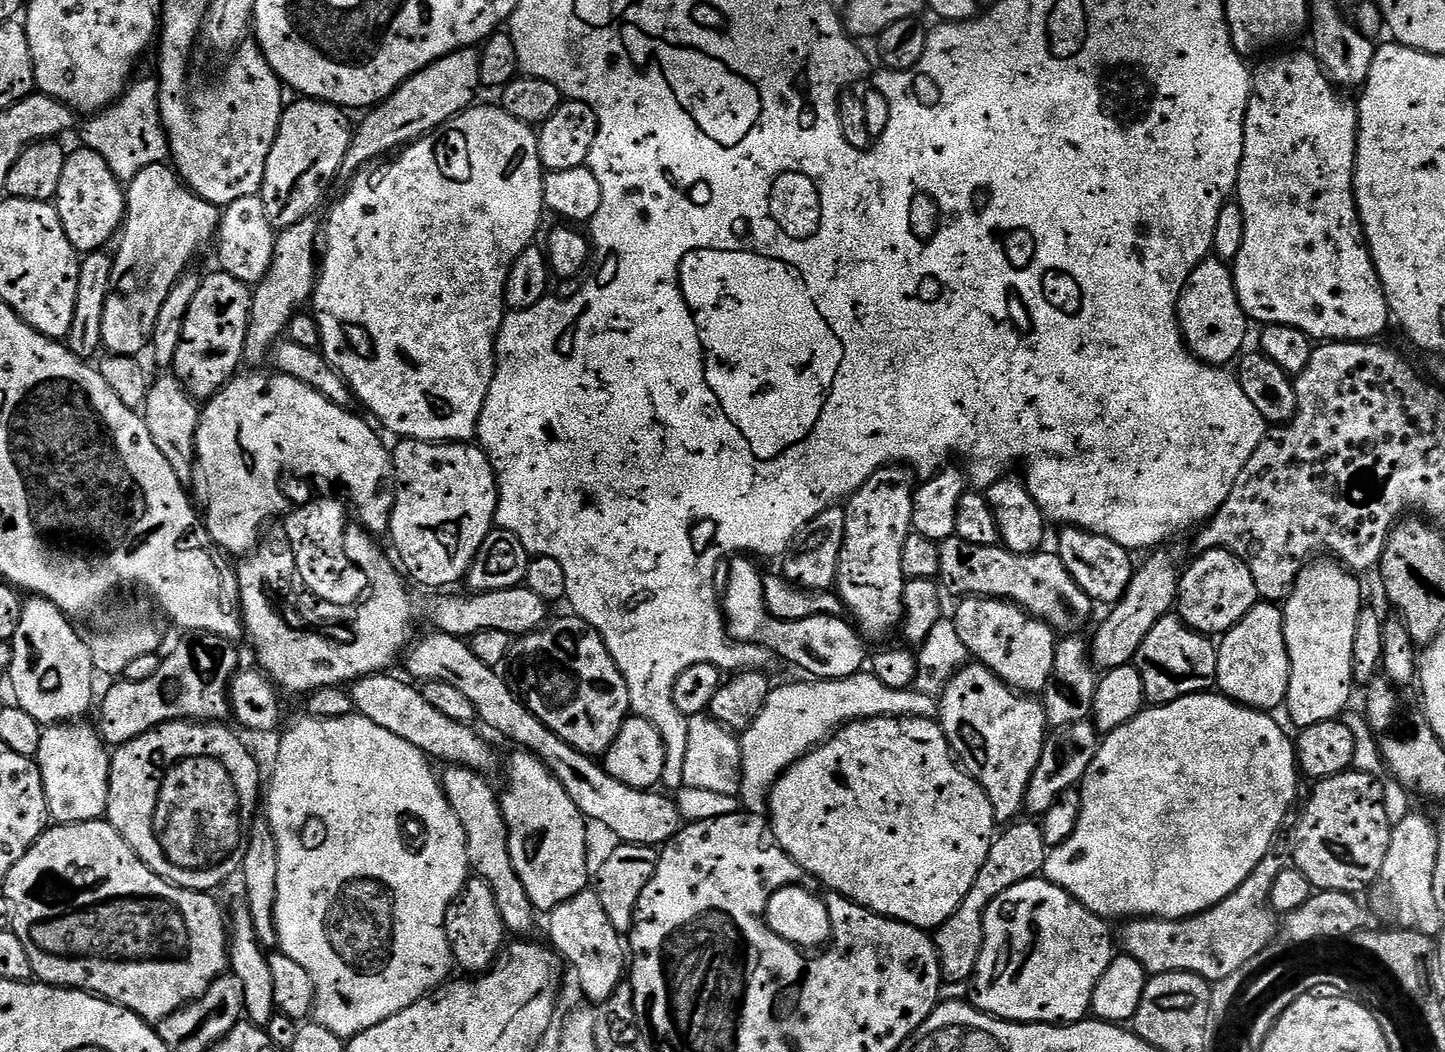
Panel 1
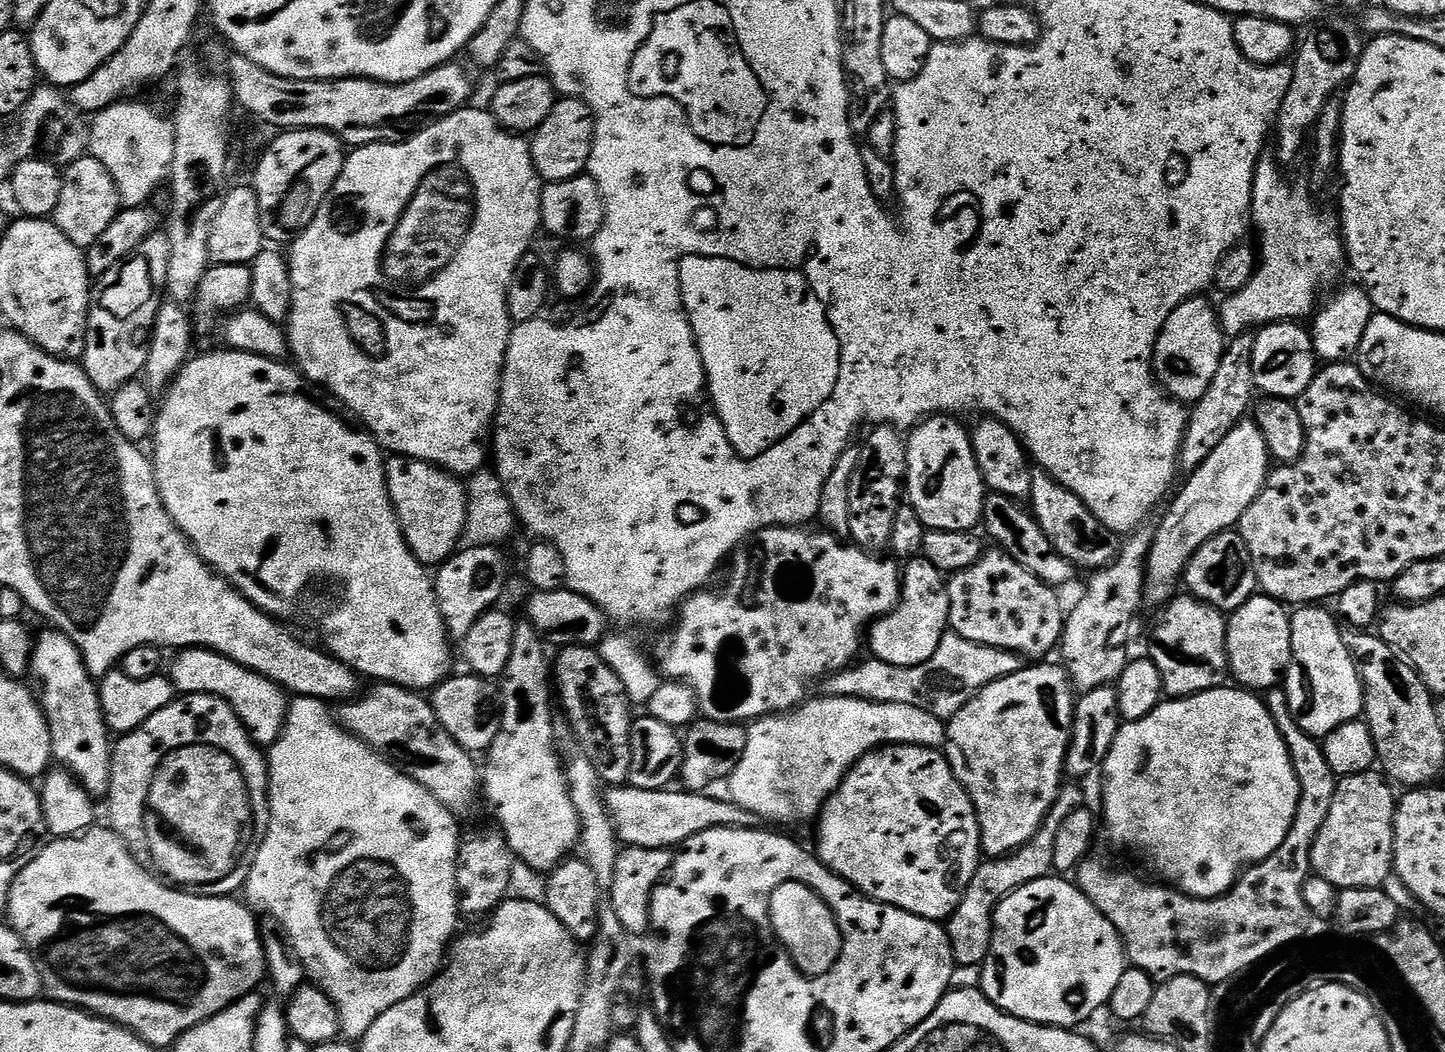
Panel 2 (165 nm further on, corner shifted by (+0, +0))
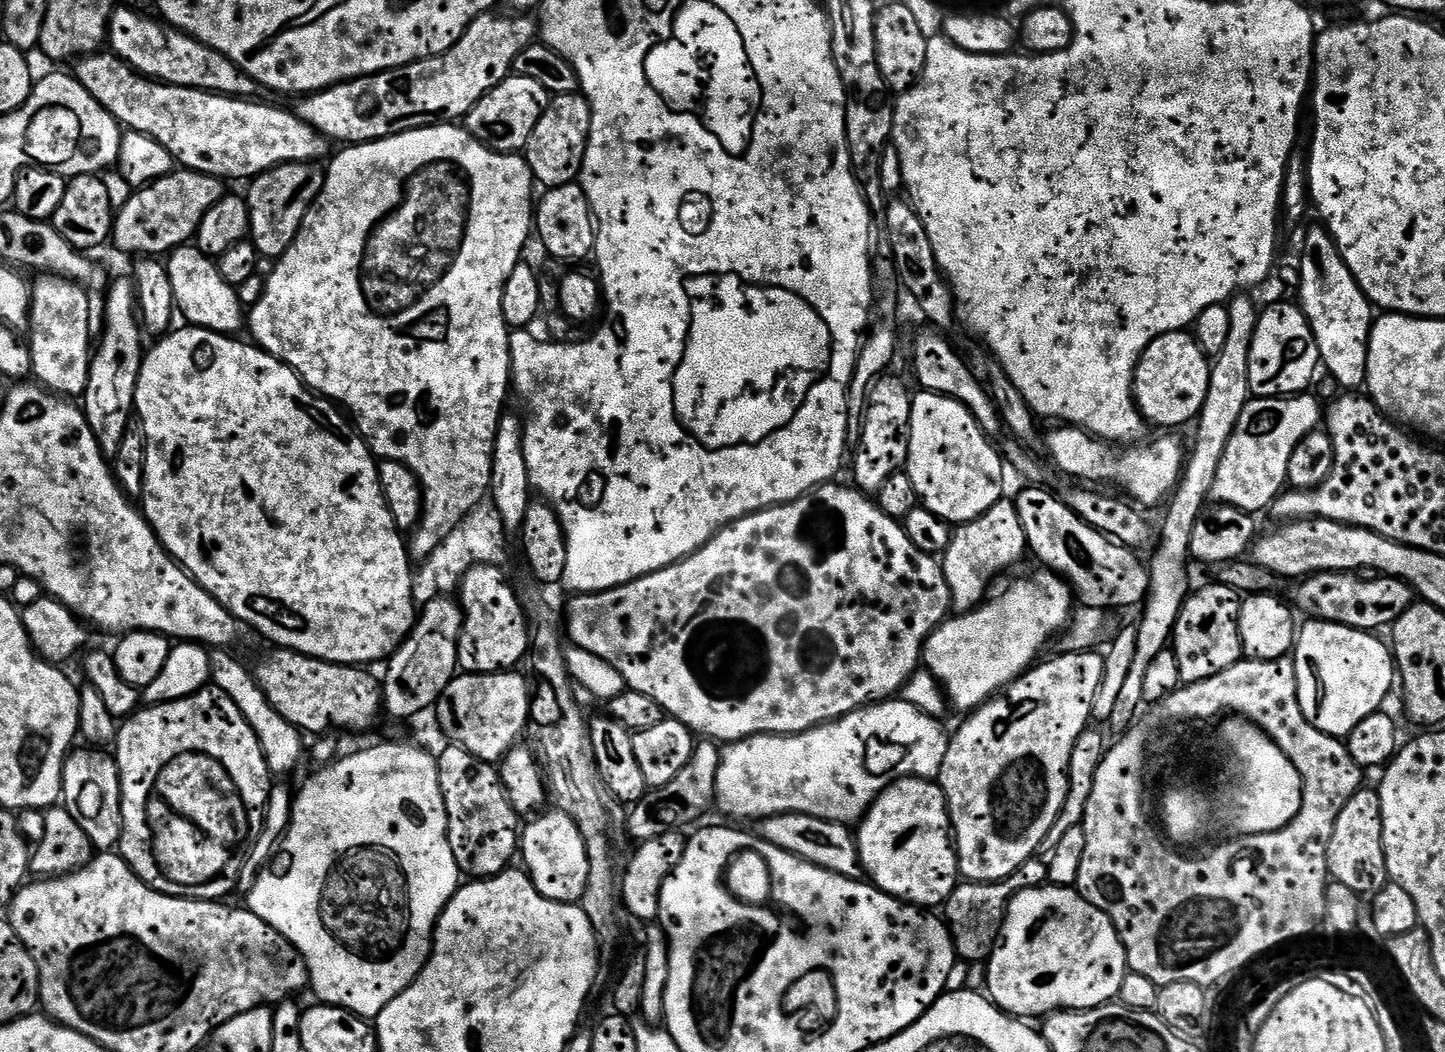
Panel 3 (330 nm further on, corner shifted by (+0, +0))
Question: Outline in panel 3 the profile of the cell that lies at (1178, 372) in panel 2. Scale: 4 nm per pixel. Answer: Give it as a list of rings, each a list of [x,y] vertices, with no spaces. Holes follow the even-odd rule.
[[[1191,331],[1167,332],[1154,338],[1136,367],[1134,395],[1140,415],[1149,425],[1161,424],[1164,430],[1176,430],[1179,424],[1191,425],[1206,402],[1211,373],[1210,357],[1200,349]]]

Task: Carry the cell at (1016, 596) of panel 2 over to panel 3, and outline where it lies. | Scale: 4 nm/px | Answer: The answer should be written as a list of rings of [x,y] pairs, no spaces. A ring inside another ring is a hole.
[[[1002,498],[998,502],[994,502],[994,506],[990,506],[990,510],[986,510],[986,514],[982,514],[970,522],[959,525],[952,533],[950,546],[942,554],[946,584],[950,586],[953,609],[955,609],[957,613],[963,614],[980,607],[985,600],[989,599],[990,591],[988,592],[988,587],[990,587],[1007,568],[1014,567],[1024,555],[1027,557],[1029,552],[1030,549],[1028,547],[1028,539],[1026,538],[1026,530],[1022,530],[1022,518],[1018,518],[1015,499]]]

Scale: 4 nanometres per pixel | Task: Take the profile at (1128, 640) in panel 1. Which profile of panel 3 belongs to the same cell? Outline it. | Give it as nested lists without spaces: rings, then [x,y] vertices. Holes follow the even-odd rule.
[[[1312,394],[1294,396],[1277,396],[1275,398],[1252,398],[1242,410],[1242,418],[1238,418],[1236,433],[1230,438],[1226,450],[1222,454],[1222,462],[1218,466],[1218,478],[1214,478],[1211,499],[1221,504],[1229,504],[1241,508],[1244,512],[1260,514],[1260,511],[1271,509],[1272,503],[1288,484],[1288,467],[1290,454],[1294,454],[1294,446],[1302,442],[1304,436],[1317,431],[1322,424],[1322,404]]]

